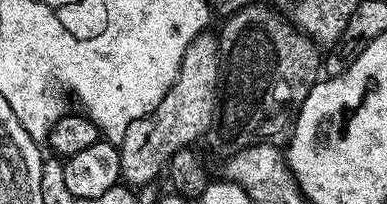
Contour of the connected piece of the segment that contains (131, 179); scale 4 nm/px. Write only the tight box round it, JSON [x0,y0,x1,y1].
[118,32,219,188]

